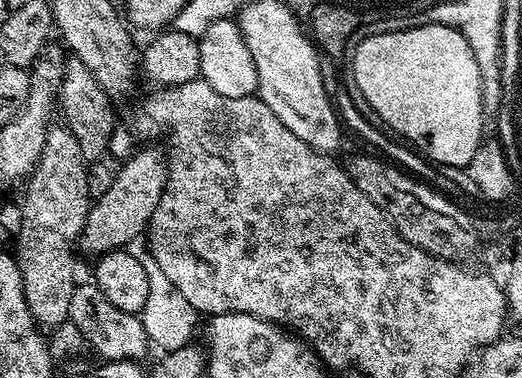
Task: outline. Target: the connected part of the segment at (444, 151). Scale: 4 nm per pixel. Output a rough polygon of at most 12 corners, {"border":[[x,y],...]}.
{"border":[[461,29],[369,34],[351,71],[432,163],[481,145],[481,71]]}

